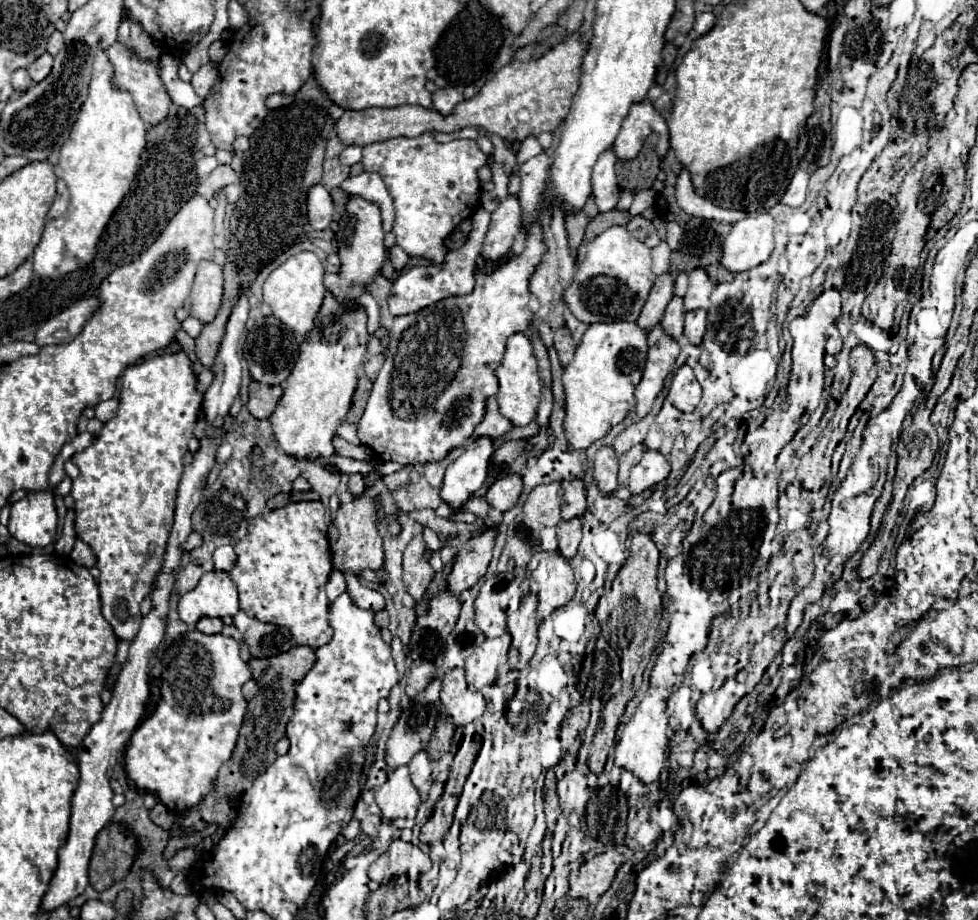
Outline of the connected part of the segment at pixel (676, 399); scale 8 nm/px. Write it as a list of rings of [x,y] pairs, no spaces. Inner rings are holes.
[[[683,365],[675,373],[667,393],[667,401],[671,401],[673,407],[677,407],[683,413],[691,413],[697,409],[701,401],[701,385],[697,383],[693,369],[689,365]]]

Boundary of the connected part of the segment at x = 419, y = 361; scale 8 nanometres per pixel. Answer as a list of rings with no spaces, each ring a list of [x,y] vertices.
[[[535,225],[525,241],[525,251],[493,267],[491,273],[475,275],[475,289],[465,297],[449,297],[417,313],[395,317],[389,331],[389,347],[383,369],[379,371],[365,413],[359,421],[359,439],[383,461],[417,465],[441,461],[451,449],[473,435],[475,425],[485,415],[485,399],[497,393],[495,369],[501,365],[505,341],[513,333],[523,333],[533,313],[529,309],[529,275],[545,253],[541,227]]]

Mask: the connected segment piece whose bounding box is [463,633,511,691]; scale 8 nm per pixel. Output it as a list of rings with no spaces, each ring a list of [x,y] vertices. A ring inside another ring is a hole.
[[[505,633],[497,639],[485,639],[483,645],[477,647],[471,657],[465,659],[463,669],[465,669],[465,679],[469,685],[469,691],[479,691],[479,689],[495,683],[501,655],[507,655],[509,645],[511,645],[509,633]]]

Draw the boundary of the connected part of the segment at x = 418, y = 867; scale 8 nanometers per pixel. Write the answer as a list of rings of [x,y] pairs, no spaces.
[[[399,838],[369,867],[369,877],[377,883],[387,883],[392,877],[400,875],[418,880],[419,876],[431,867],[432,861],[427,853]]]

